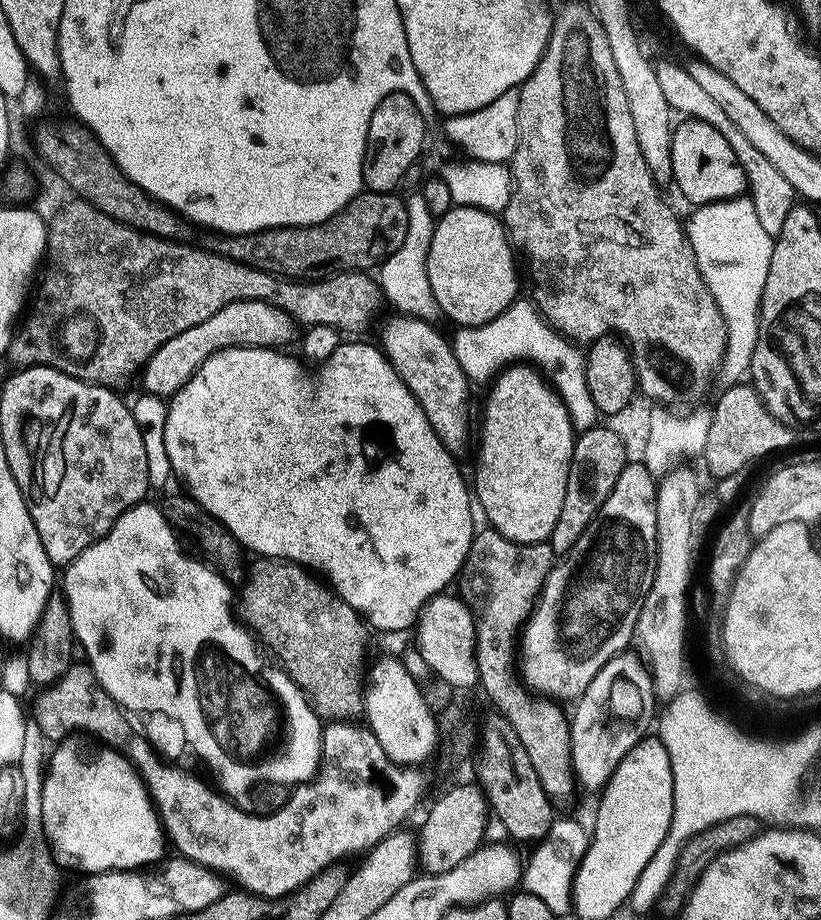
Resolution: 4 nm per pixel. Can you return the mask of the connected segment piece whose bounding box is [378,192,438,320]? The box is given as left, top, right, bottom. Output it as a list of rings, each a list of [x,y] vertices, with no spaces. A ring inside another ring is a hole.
[[[416,192],[406,200],[407,213],[410,219],[410,229],[406,236],[406,243],[392,255],[384,265],[381,265],[379,274],[380,284],[389,302],[396,308],[399,315],[415,319],[433,319],[437,315],[436,299],[430,290],[428,274],[428,260],[430,246],[433,245],[436,233],[437,219],[430,213],[423,193]]]

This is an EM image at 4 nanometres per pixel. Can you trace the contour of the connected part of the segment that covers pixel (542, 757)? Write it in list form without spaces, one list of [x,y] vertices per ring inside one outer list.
[[[540,698],[536,704],[524,704],[520,712],[516,712],[516,723],[511,727],[520,735],[520,744],[524,747],[527,763],[531,771],[542,782],[542,786],[553,798],[568,796],[574,788],[574,769],[572,766],[572,730],[569,717],[559,703],[547,698]]]

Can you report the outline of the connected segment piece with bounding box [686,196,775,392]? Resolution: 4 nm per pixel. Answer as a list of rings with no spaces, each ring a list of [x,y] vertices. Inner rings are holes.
[[[750,198],[701,205],[695,212],[686,228],[688,240],[703,280],[727,323],[727,354],[716,379],[717,389],[723,392],[745,383],[751,375],[760,333],[761,300],[769,280],[775,239],[763,229]]]

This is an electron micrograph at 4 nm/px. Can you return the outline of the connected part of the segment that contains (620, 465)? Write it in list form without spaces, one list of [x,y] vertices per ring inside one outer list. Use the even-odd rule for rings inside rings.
[[[592,428],[585,436],[581,435],[577,439],[566,490],[566,506],[562,506],[562,518],[550,541],[553,549],[560,551],[561,548],[564,554],[571,552],[590,526],[595,525],[629,460],[626,441],[608,428]]]

